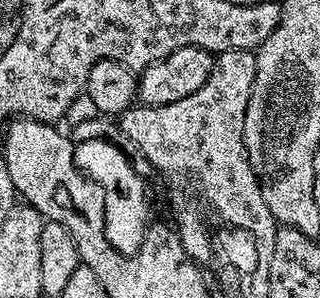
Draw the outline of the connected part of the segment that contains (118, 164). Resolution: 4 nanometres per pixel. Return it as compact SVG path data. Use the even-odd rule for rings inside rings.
M98 139L77 142L72 154L80 173L86 174L92 182L104 188L104 234L107 241L112 247L126 249L126 252L141 247L150 221L148 199L146 185L129 162L129 156L110 142Z

